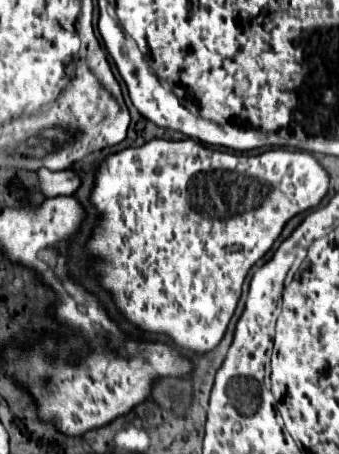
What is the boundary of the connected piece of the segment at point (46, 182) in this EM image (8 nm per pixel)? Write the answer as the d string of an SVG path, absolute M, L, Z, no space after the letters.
M47 168L37 170L39 178L39 188L45 198L53 196L69 196L79 188L79 178L71 170L61 170L61 172L51 172Z

